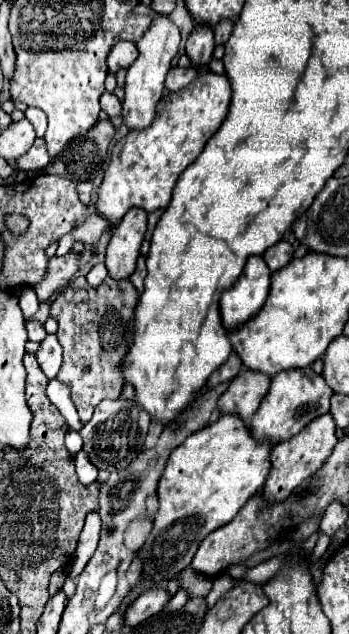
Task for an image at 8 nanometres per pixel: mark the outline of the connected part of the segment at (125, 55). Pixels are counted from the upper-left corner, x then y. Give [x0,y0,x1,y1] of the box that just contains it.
[108,42,136,74]

